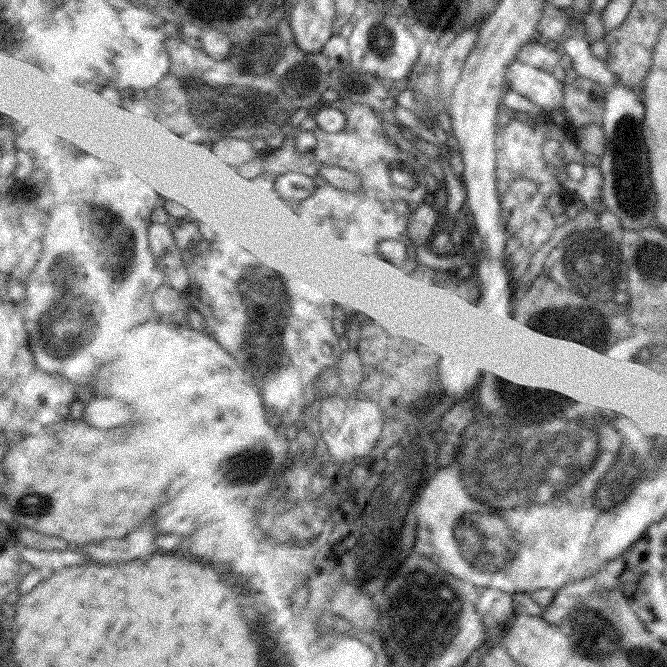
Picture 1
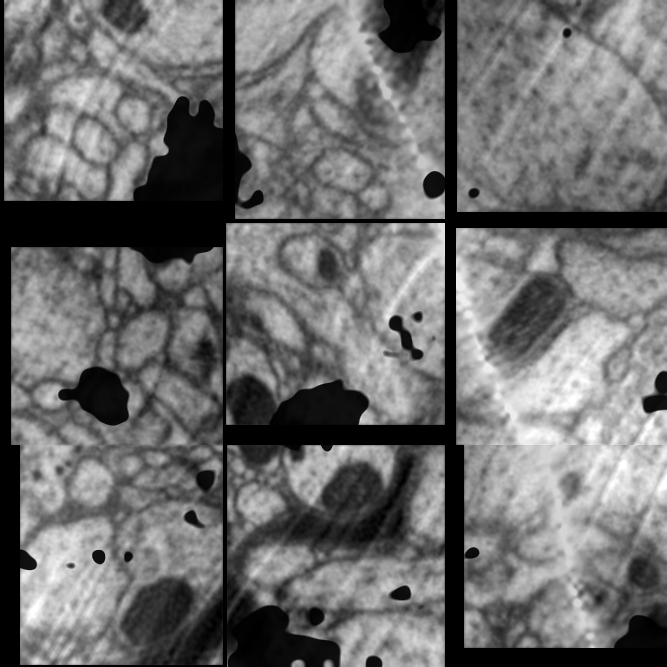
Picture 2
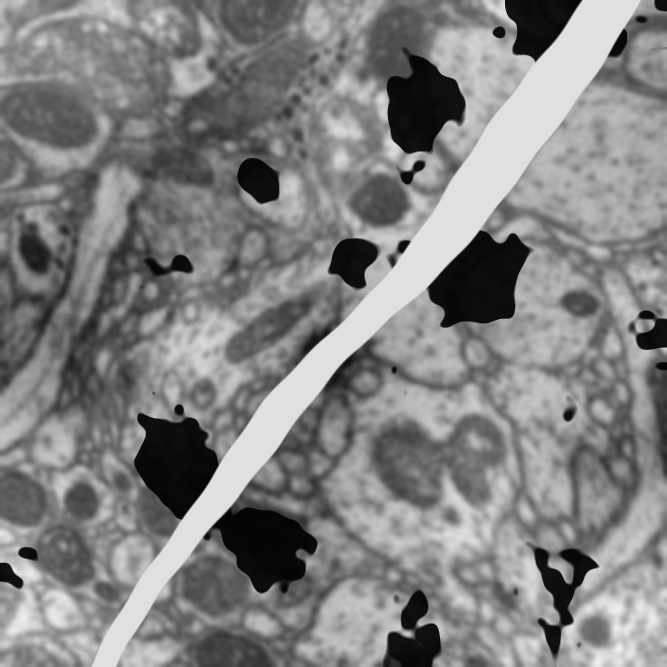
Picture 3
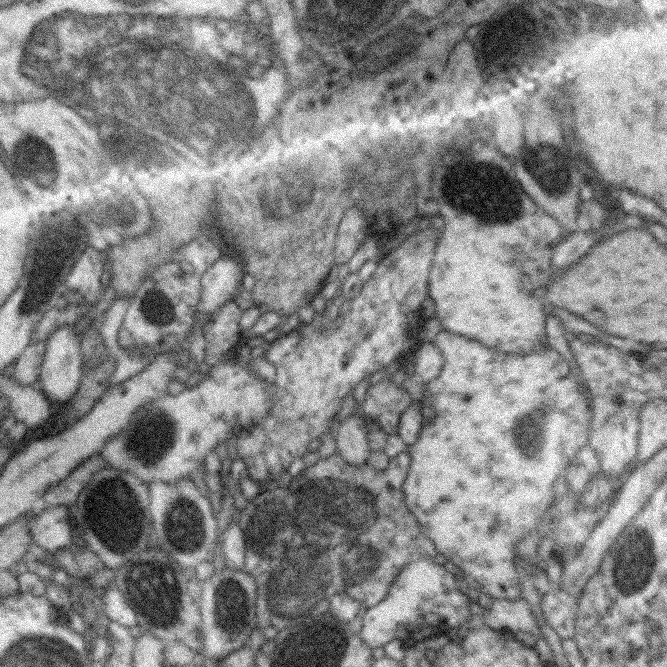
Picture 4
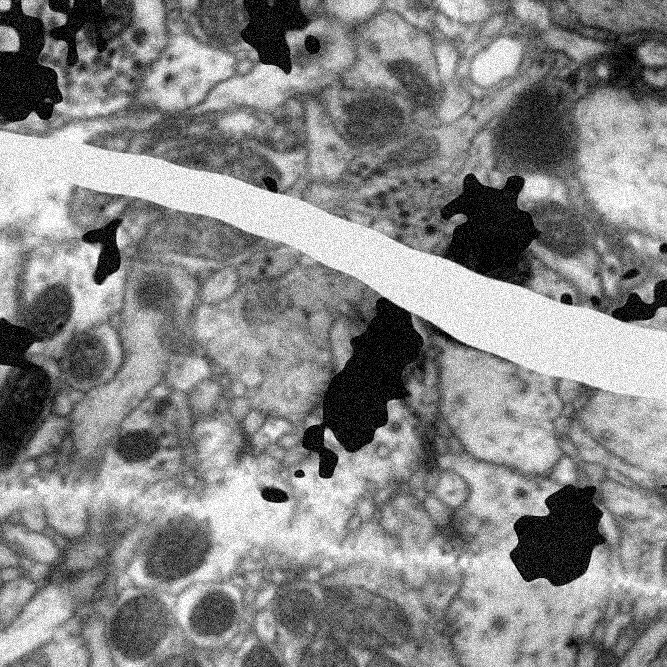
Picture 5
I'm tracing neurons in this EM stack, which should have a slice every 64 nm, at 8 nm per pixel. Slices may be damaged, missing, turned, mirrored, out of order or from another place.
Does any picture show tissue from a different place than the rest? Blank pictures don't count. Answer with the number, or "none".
2

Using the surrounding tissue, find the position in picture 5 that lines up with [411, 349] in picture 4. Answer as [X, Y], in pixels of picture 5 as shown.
[434, 472]

